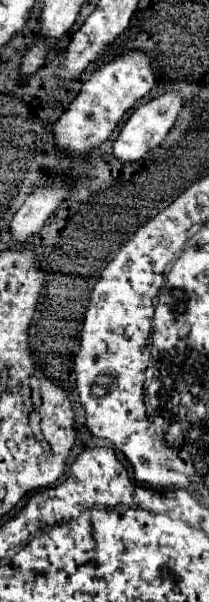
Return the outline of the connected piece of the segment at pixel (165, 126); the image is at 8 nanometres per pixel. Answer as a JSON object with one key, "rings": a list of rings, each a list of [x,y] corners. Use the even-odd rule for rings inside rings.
{"rings":[[[175,91],[173,93],[163,93],[155,99],[151,99],[149,103],[137,107],[131,113],[131,117],[127,119],[127,123],[123,125],[123,129],[121,129],[119,137],[115,139],[115,143],[113,143],[113,155],[117,157],[117,161],[121,161],[123,165],[131,165],[135,161],[145,159],[151,153],[151,149],[155,149],[165,139],[165,135],[173,127],[181,107],[183,107],[183,99]]]}

